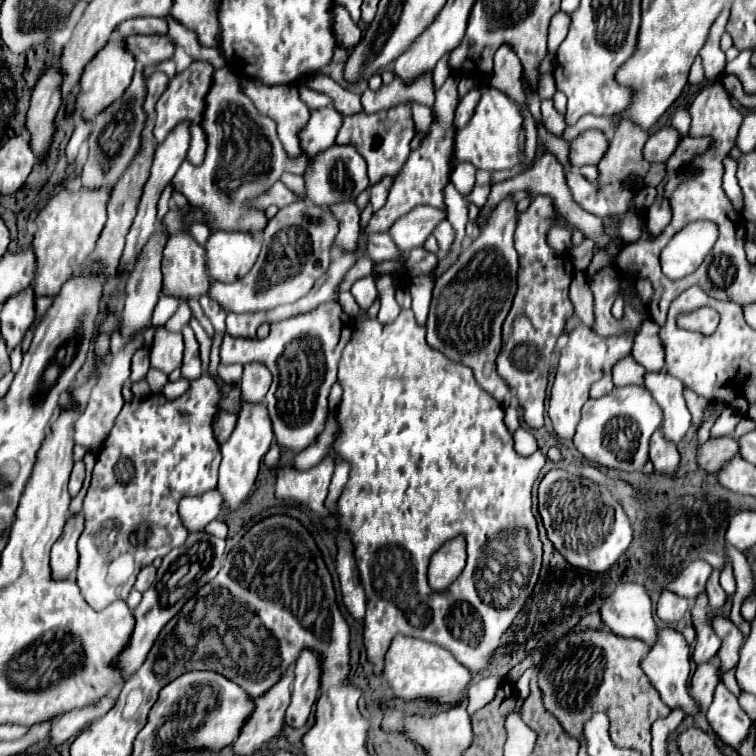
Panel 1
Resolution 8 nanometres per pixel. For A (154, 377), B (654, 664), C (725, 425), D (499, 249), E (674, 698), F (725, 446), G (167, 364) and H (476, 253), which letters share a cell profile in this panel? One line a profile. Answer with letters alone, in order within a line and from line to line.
A
B E
C
D H
F
G

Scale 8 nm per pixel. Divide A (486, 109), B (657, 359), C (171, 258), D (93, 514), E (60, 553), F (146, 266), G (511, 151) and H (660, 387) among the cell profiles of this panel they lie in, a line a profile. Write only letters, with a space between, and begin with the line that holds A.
A G
B
C
D
E
F
H

